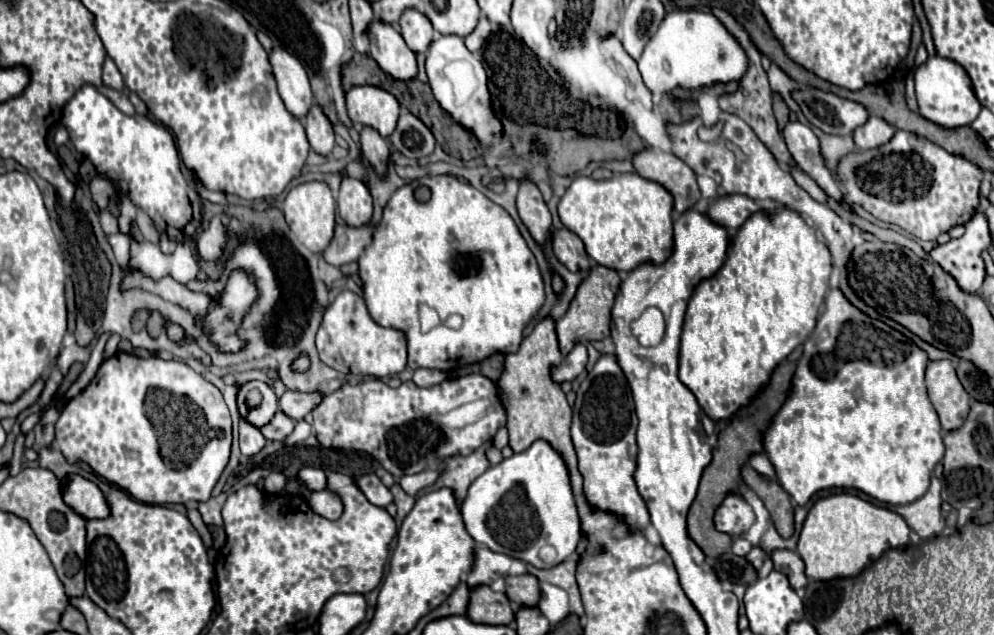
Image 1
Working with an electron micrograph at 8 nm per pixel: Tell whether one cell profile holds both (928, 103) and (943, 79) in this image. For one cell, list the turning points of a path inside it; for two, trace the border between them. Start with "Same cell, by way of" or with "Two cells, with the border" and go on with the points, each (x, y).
Same cell, by way of (930, 90)

